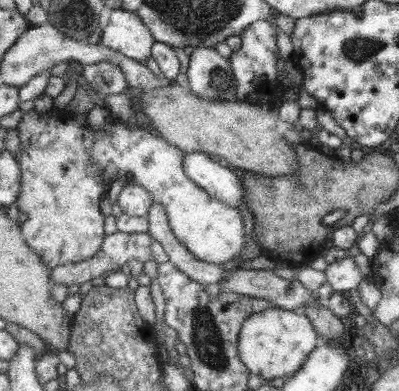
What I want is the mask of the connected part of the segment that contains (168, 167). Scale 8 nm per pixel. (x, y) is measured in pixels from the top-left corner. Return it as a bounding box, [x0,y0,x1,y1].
[16,107,245,271]

